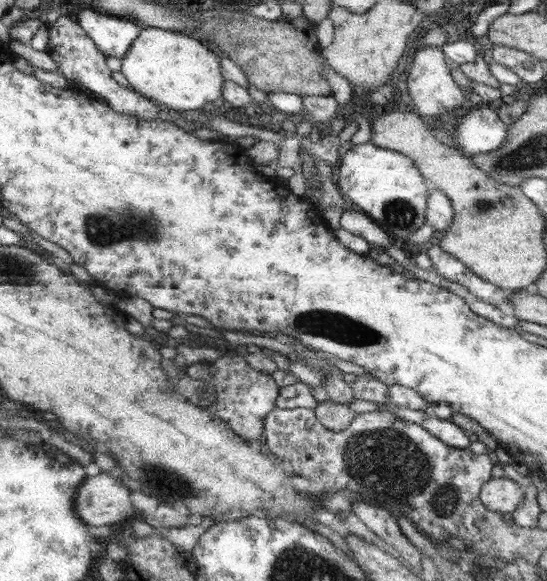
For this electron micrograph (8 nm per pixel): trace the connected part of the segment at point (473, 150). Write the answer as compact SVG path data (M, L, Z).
M479 104L476 108L471 109L468 114L462 114L458 119L458 125L454 132L454 141L458 143L458 147L466 152L466 154L475 155L476 153L494 152L504 146L506 138L508 138L510 126L506 125L497 114L497 104Z

